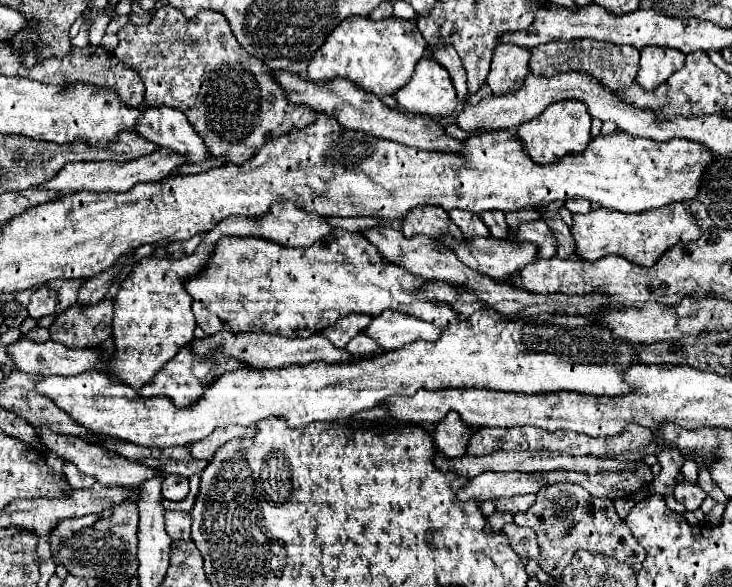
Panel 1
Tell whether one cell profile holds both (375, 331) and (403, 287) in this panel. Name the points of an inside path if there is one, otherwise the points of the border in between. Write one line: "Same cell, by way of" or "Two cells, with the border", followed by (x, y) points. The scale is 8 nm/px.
Two cells, with the border (373, 318), (380, 315), (386, 309), (398, 310), (412, 315), (416, 319), (433, 323), (436, 327), (443, 330)

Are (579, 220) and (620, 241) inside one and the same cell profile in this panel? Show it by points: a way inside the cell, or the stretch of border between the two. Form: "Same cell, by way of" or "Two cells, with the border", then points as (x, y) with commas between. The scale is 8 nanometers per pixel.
Same cell, by way of (596, 220)

